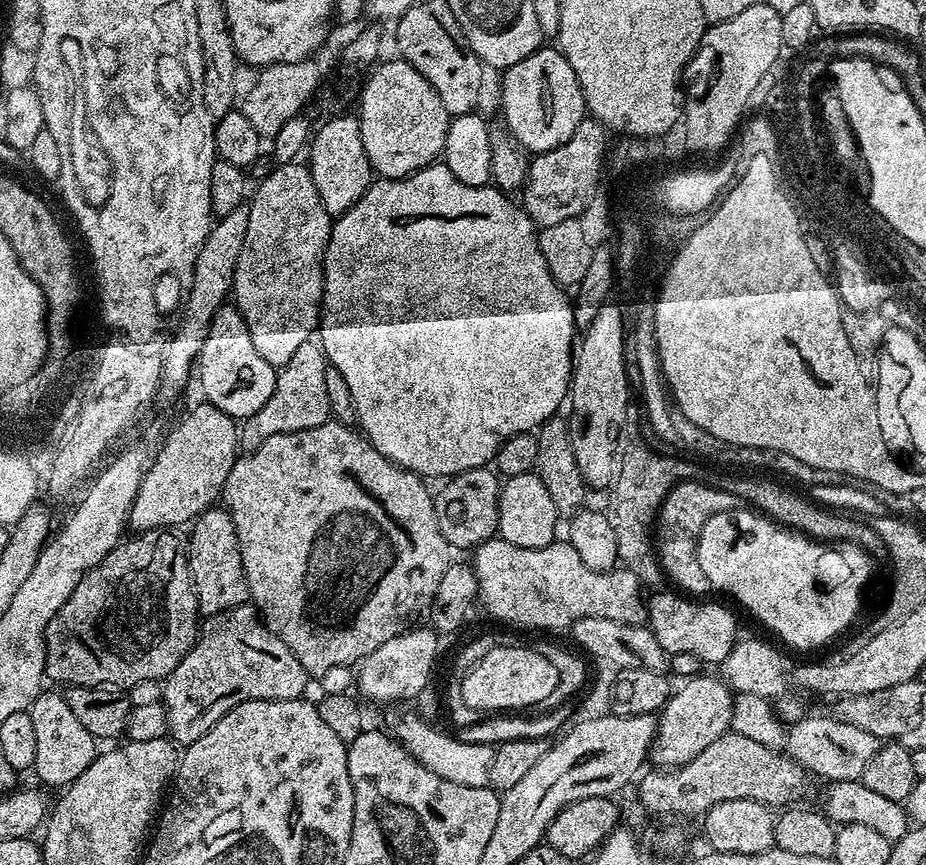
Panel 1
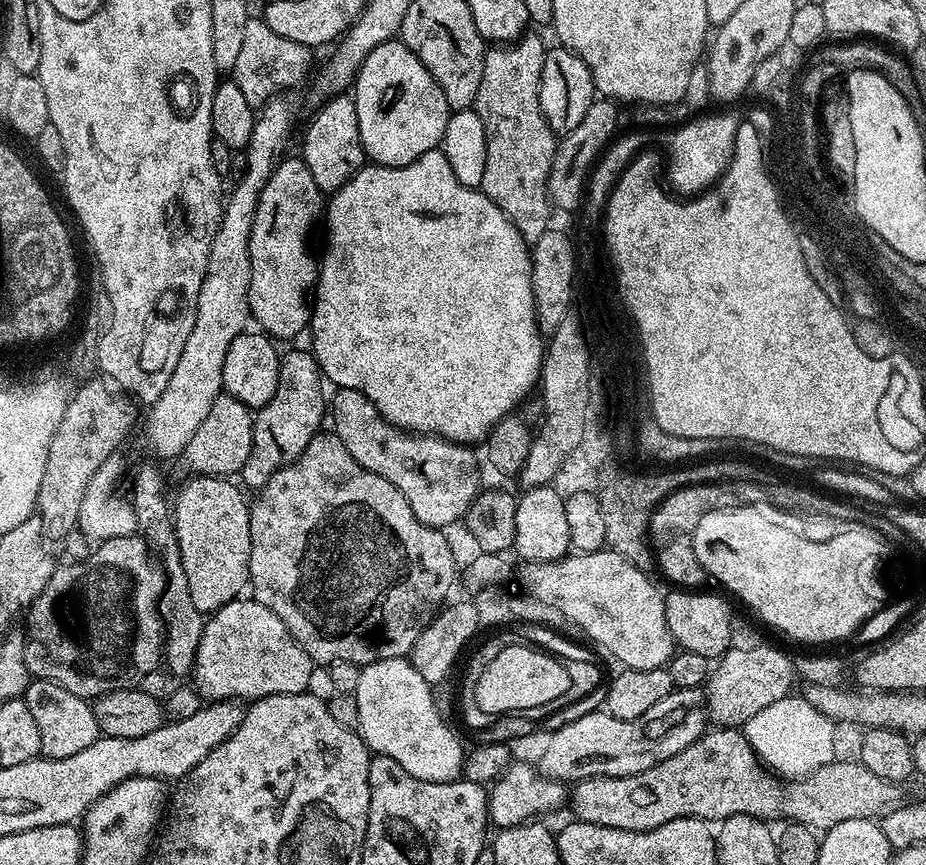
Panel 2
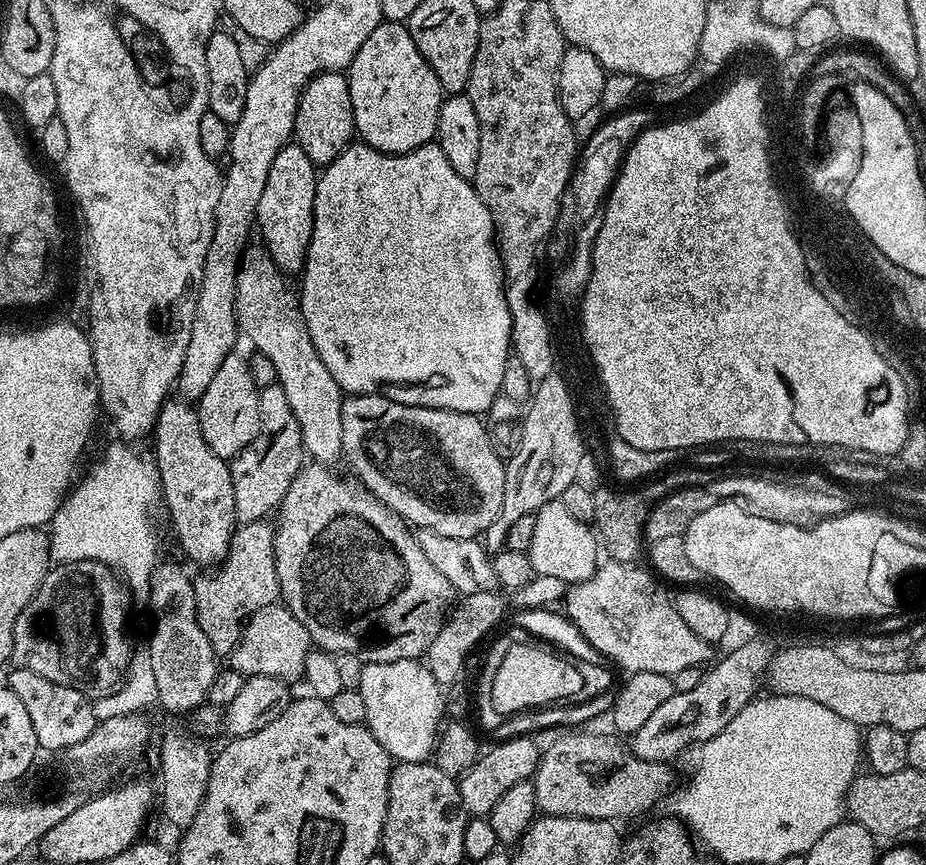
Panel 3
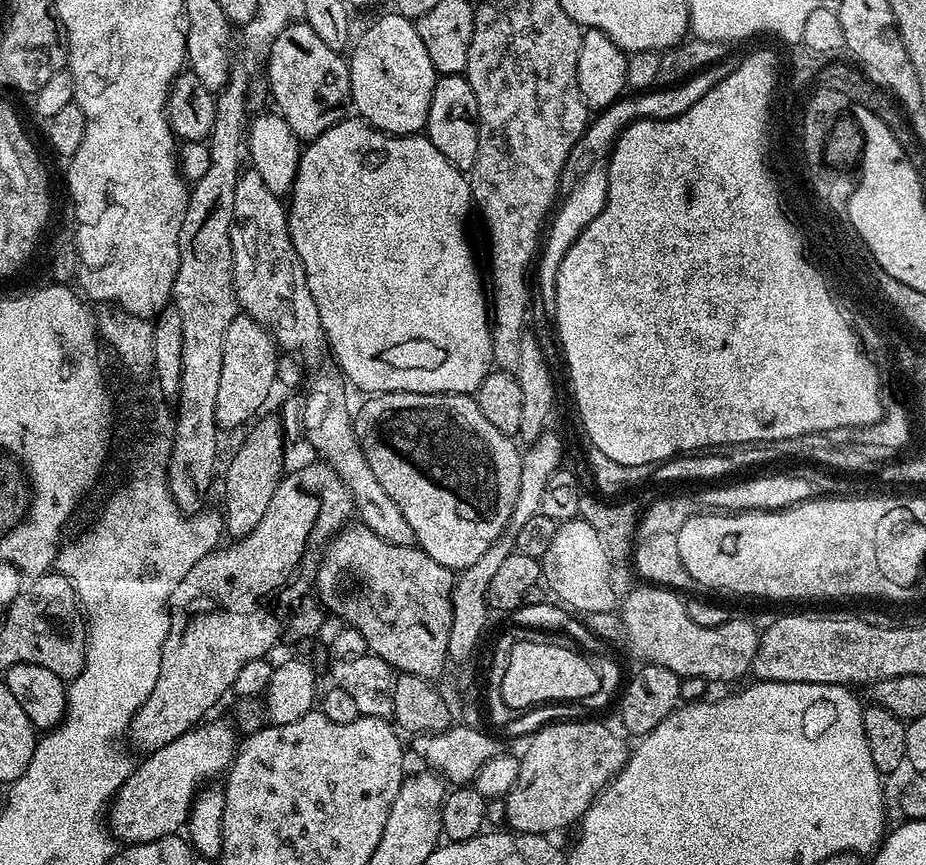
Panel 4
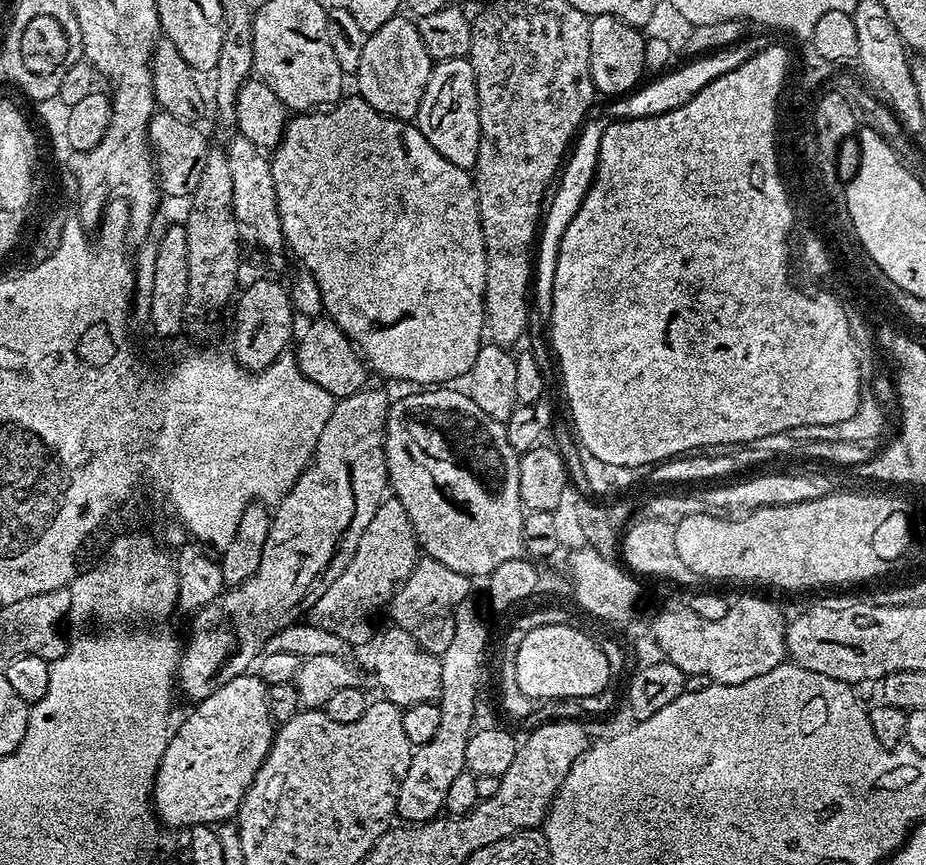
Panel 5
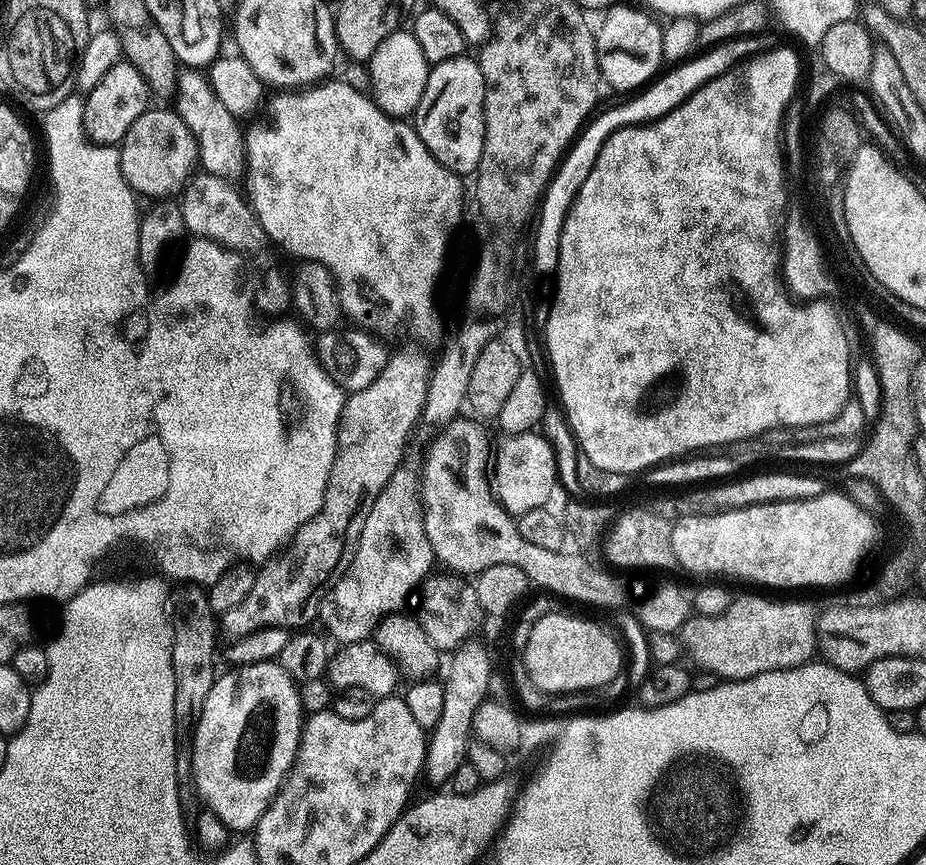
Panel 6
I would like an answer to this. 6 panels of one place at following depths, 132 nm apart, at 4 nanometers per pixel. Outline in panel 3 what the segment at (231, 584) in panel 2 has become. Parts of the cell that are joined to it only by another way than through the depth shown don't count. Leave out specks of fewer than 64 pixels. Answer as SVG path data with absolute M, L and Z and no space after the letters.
M169 398L165 400L156 419L154 437L156 436L156 474L160 476L160 490L162 504L168 507L168 516L172 519L172 528L176 531L176 540L180 548L196 564L200 566L215 566L223 560L228 553L228 543L232 534L238 527L234 514L234 482L229 461L223 460L210 446L206 446L206 438L202 438L200 414L195 407L192 408L187 399Z

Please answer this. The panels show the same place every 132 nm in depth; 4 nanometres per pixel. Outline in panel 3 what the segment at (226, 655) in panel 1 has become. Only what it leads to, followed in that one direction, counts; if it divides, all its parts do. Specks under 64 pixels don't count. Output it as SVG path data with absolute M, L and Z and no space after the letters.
M277 602L260 607L247 617L241 629L240 640L228 660L231 669L246 678L276 677L285 682L293 682L303 677L306 656L311 649L309 632L283 603Z

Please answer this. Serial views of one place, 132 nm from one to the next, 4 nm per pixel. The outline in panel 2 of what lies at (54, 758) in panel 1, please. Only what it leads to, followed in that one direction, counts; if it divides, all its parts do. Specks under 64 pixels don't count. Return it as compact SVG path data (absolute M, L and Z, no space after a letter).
M33 679L22 699L26 706L30 706L30 714L34 714L38 735L42 738L40 756L45 760L71 758L81 750L86 750L86 746L90 746L102 735L94 718L92 704L85 697L70 694L70 690L66 690L66 686L58 686L58 682Z

